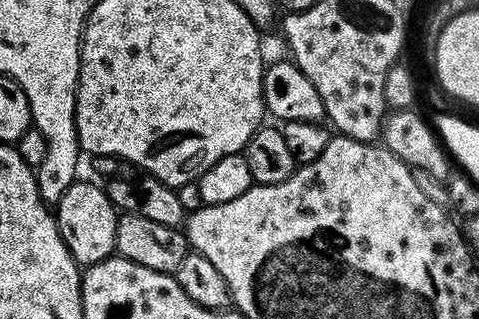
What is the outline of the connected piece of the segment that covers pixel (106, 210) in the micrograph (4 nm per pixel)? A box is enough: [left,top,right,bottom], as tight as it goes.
[53,179,120,266]

